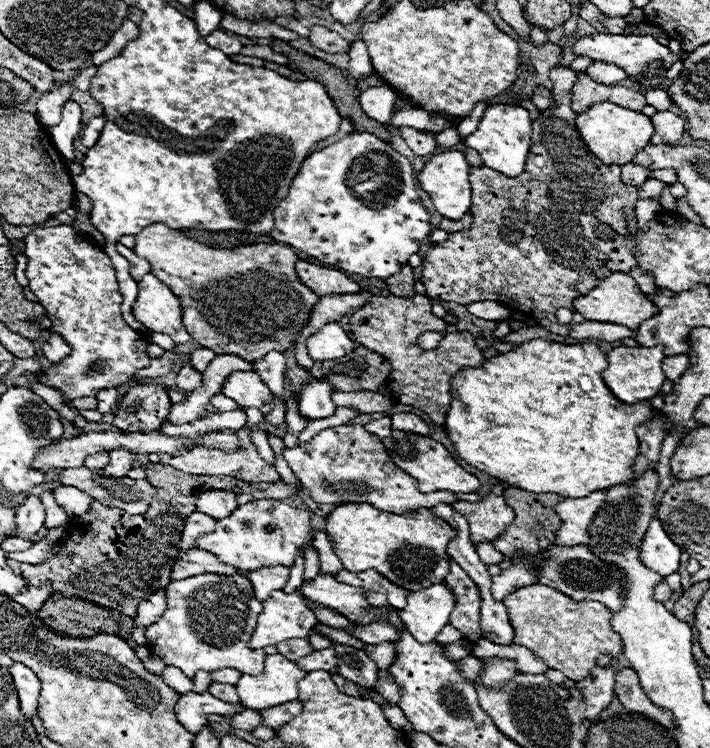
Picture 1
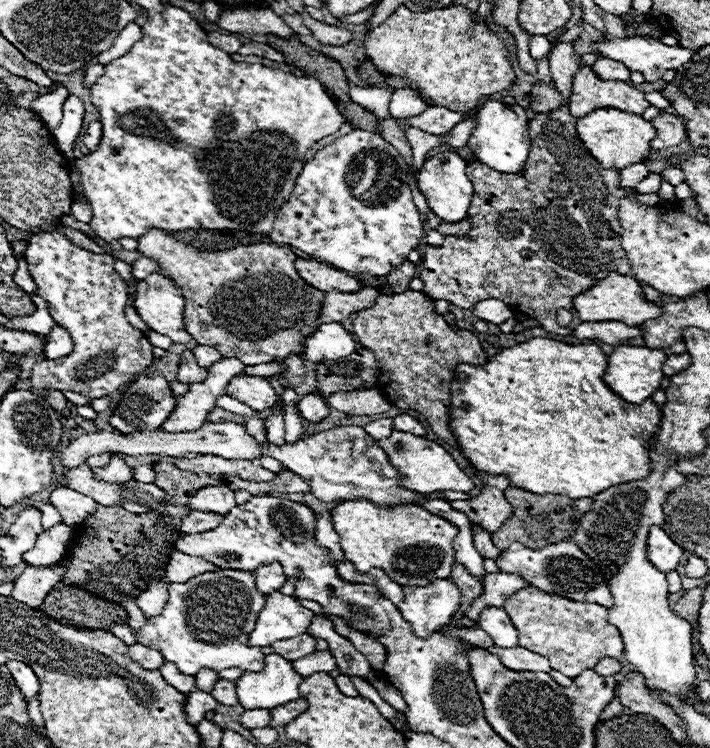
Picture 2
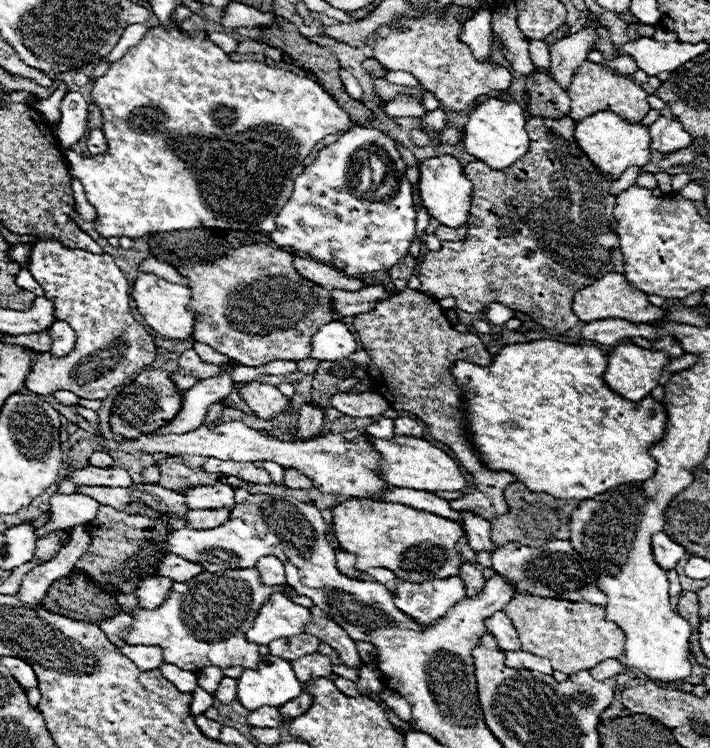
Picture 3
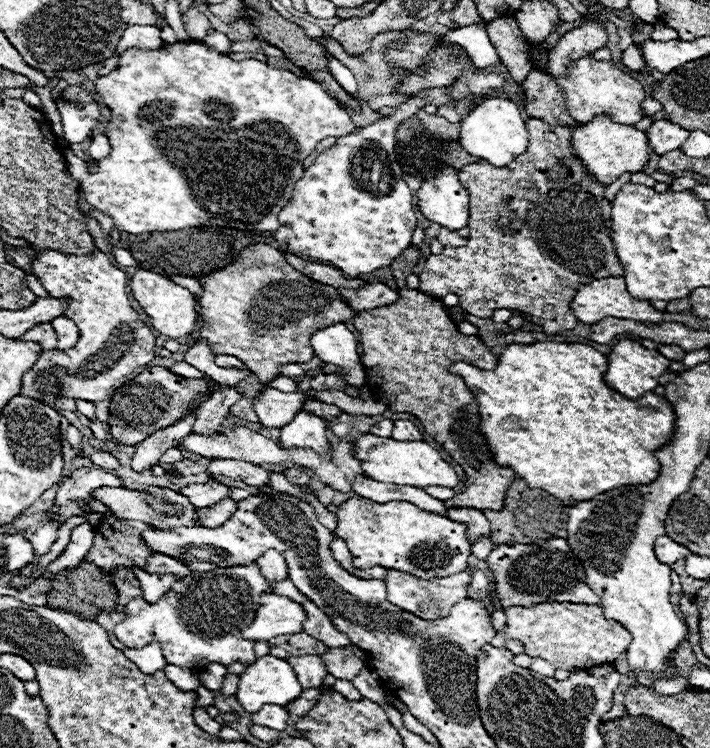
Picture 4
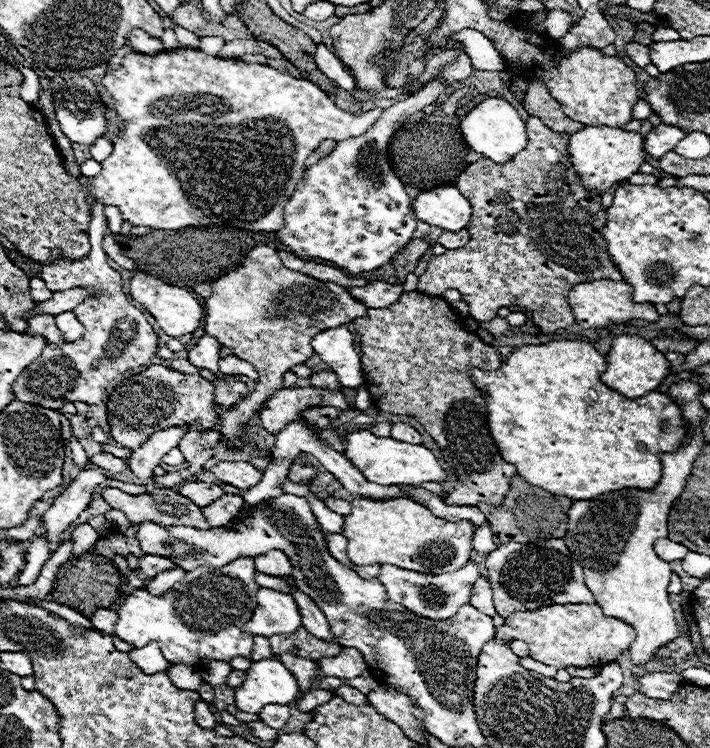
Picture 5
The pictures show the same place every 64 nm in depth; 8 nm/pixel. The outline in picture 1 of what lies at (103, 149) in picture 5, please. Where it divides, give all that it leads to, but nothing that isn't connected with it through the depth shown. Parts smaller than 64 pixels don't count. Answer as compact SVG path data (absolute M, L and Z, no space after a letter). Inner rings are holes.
M100 114L100 116L92 118L92 120L82 128L80 138L82 138L82 144L84 144L86 148L92 148L92 146L96 144L96 140L98 140L104 124L106 124L106 118L104 118L104 114Z

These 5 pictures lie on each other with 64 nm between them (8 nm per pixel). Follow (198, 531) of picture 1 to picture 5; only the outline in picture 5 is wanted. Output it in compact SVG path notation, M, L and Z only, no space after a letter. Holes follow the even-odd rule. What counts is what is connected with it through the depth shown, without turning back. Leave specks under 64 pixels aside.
M224 494L220 500L216 500L216 504L210 504L208 508L202 508L202 514L206 518L206 522L214 528L214 526L224 526L228 524L242 508L244 500L242 496L232 496L232 494Z

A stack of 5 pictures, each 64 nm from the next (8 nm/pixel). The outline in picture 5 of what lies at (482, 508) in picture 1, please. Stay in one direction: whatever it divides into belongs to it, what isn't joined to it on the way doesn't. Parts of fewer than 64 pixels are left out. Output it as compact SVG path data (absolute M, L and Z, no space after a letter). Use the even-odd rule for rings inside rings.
M416 290L402 292L400 300L388 308L366 310L366 316L354 320L354 328L360 336L364 386L374 406L382 412L414 416L434 438L450 468L456 470L458 482L444 500L450 506L500 506L516 468L500 458L486 428L484 398L468 376L472 366L500 368L500 352L466 332L448 302Z

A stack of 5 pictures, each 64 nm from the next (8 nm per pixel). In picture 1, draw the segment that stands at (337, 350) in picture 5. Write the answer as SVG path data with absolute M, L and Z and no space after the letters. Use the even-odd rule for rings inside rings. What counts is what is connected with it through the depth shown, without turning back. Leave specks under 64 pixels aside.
M330 322L312 334L306 346L312 360L336 360L354 350L354 342L336 322Z

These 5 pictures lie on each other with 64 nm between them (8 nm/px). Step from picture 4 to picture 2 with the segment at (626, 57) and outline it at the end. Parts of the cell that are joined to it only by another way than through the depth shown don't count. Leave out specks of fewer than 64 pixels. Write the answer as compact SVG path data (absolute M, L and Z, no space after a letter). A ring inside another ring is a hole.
M598 58L592 64L592 70L602 78L602 80L630 80L630 70L624 64L618 64L616 60L608 60L608 58Z

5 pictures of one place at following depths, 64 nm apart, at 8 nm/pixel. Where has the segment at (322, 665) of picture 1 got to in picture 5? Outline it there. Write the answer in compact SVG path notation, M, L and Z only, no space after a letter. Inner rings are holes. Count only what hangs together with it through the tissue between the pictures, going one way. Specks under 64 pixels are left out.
M278 656L278 660L292 670L292 674L296 676L300 690L308 690L312 688L312 684L316 682L316 672L318 672L318 662L316 660L308 660L308 658L300 658L300 656Z

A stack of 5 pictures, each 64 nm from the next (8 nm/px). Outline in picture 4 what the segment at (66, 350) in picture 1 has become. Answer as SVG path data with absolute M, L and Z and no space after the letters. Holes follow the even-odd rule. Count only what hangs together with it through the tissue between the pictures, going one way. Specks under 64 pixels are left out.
M58 316L50 324L56 330L56 338L58 338L56 348L58 350L68 350L68 348L72 348L76 344L76 340L78 340L78 328L76 328L76 324L72 320L68 320L64 316Z

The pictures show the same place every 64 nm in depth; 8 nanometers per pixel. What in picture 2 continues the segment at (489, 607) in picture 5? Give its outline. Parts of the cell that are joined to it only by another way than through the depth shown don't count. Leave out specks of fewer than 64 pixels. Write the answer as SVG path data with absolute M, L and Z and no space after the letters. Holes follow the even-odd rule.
M454 564L450 580L458 586L458 590L460 590L460 594L462 594L460 607L452 616L454 620L458 621L462 618L464 612L470 608L470 604L482 594L482 584L480 584L472 574L468 574L468 570L466 570L462 564Z

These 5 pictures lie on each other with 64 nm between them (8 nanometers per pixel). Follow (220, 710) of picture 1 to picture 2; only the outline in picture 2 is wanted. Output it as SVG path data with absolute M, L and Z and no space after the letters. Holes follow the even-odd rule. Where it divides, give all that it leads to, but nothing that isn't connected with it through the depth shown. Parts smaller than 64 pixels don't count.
M194 688L192 692L188 692L188 700L184 702L186 722L192 726L198 726L198 722L204 720L206 712L214 712L216 708L218 708L218 700L214 696Z

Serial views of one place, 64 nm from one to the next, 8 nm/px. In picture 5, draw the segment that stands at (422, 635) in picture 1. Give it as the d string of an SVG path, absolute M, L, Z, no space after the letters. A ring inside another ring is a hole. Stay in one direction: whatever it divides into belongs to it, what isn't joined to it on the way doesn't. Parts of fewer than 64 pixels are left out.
M468 562L464 568L450 572L450 574L438 574L438 576L424 576L418 572L408 572L390 564L384 564L380 570L378 580L384 584L388 592L388 600L394 604L404 606L406 610L430 618L430 620L446 620L458 612L458 608L466 602L470 602L470 590L476 582L476 576L480 574L476 562Z

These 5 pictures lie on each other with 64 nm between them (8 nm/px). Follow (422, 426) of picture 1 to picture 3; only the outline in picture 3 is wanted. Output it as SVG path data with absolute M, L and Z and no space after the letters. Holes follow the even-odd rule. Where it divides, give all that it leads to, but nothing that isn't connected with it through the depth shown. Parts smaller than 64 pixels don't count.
M404 416L404 418L396 418L396 420L394 420L394 434L406 434L406 436L422 438L424 430L422 430L422 426L420 426L416 420Z

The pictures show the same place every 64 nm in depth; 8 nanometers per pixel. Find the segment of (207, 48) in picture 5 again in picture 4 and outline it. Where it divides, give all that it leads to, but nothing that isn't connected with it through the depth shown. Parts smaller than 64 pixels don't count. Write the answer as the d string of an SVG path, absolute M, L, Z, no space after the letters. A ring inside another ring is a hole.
M222 33L207 35L202 42L203 44L208 44L208 46L214 46L214 48L220 50L221 53L226 53L228 48L232 46L232 40Z

